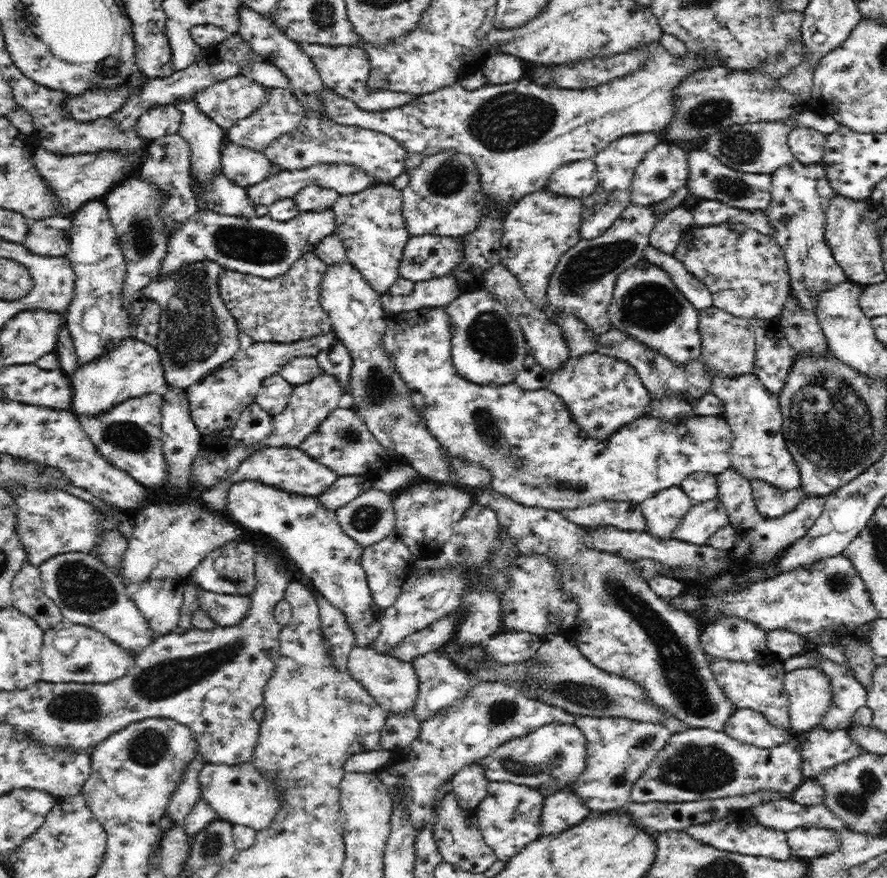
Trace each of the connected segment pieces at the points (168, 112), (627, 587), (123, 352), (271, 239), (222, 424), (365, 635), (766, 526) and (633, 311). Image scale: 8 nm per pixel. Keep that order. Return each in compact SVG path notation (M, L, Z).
M172 104L147 107L135 122L138 132L150 140L179 132L179 124L180 112Z
M491 488L474 491L477 502L489 502L497 511L499 522L504 523L509 533L517 539L524 555L547 554L549 558L557 558L561 564L562 582L577 595L581 603L578 621L569 631L578 643L582 654L585 654L594 666L602 670L620 674L634 679L646 687L654 702L661 703L672 710L677 718L692 728L711 728L724 731L728 728L730 717L739 708L728 698L722 687L714 680L712 671L706 664L703 646L699 641L701 621L685 610L664 599L650 588L649 583L638 579L630 569L626 569L627 560L612 553L599 553L582 544L582 527L566 520L556 509L539 506L524 506L502 497Z
M135 337L122 341L117 349L106 354L106 358L93 365L82 366L73 376L73 409L78 417L96 418L104 416L116 405L131 398L146 397L167 390L166 374L162 356L157 347Z
M198 208L171 232L166 256L158 266L158 278L164 281L166 277L172 277L182 266L208 259L244 274L273 279L286 274L298 258L308 250L314 250L324 237L332 235L332 230L332 210L324 213L300 212L298 216L280 222L269 214L244 218L241 215L220 214Z
M334 330L312 334L294 342L256 342L244 350L242 358L234 358L226 366L208 374L201 382L187 388L192 419L201 438L230 436L242 412L257 398L266 378L277 374L290 360L299 357L318 357L318 354L333 349L340 341Z
M238 482L229 489L226 511L252 536L263 535L276 541L285 557L295 563L295 569L310 577L315 588L338 608L354 636L354 646L370 647L380 633L379 617L382 610L376 607L374 597L369 589L367 572L361 563L365 548L349 534L346 534L345 530L342 530L334 511L322 509L322 505L318 505L314 500L314 497L295 497L292 494L283 493L282 490L264 486L260 482Z
M731 464L724 472L715 475L715 477L718 482L717 498L726 505L729 521L737 529L747 528L751 532L749 536L751 552L747 556L750 562L766 563L770 558L774 558L780 550L790 546L791 542L806 534L806 530L818 520L827 499L827 496L824 495L808 495L801 503L798 503L792 513L785 514L779 520L767 520L758 512L753 498L751 480L746 478L734 465Z
M644 256L619 274L609 313L614 328L625 330L634 338L648 342L678 363L702 357L699 311L676 286L672 274L664 266L650 262Z

